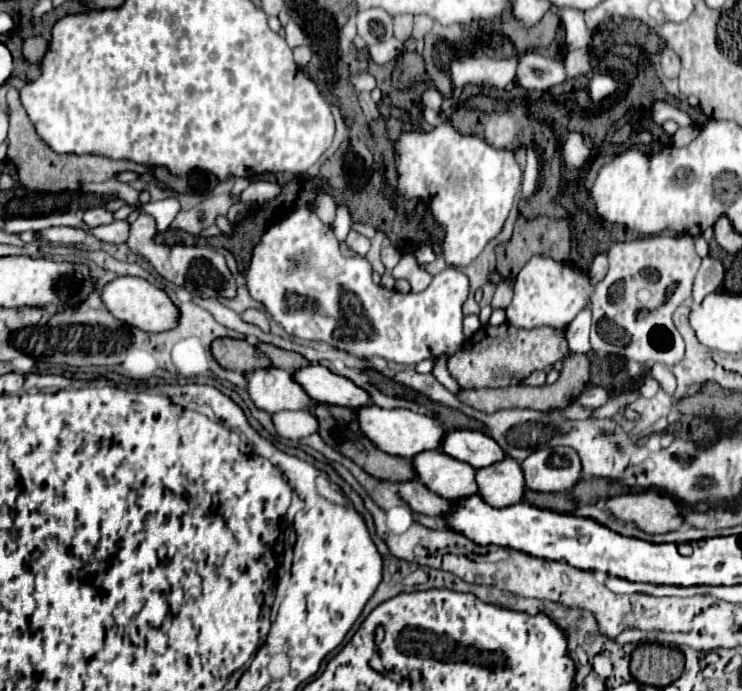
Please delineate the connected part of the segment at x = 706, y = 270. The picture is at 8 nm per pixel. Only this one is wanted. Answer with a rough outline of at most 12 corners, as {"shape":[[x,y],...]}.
{"shape":[[702,259],[694,281],[694,303],[718,289],[724,267],[718,259]]}

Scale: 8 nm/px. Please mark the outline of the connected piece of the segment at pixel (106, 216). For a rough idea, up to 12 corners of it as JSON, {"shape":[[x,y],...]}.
{"shape":[[102,206],[86,210],[83,221],[89,227],[110,224],[113,214]]}

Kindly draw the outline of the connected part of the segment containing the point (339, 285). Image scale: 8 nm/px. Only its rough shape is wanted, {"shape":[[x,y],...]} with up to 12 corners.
{"shape":[[310,207],[254,247],[248,291],[292,337],[402,365],[466,343],[464,273],[370,277]]}

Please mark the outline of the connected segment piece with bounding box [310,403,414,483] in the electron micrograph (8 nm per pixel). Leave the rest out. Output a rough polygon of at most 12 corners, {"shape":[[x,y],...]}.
{"shape":[[310,405],[318,435],[372,477],[414,479],[408,459],[380,451],[352,409]]}

